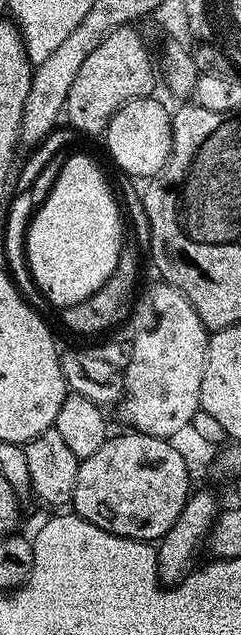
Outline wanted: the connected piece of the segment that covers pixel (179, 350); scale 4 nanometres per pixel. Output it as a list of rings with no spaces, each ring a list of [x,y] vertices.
[[[160,282],[151,291],[151,311],[159,315],[148,331],[132,342],[132,353],[125,368],[125,390],[117,410],[132,432],[170,440],[186,432],[199,410],[201,377],[205,373],[209,332],[197,317],[197,309],[176,287]]]

